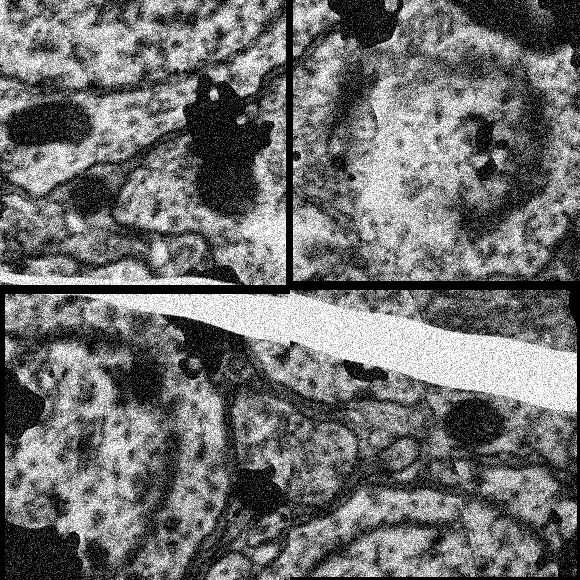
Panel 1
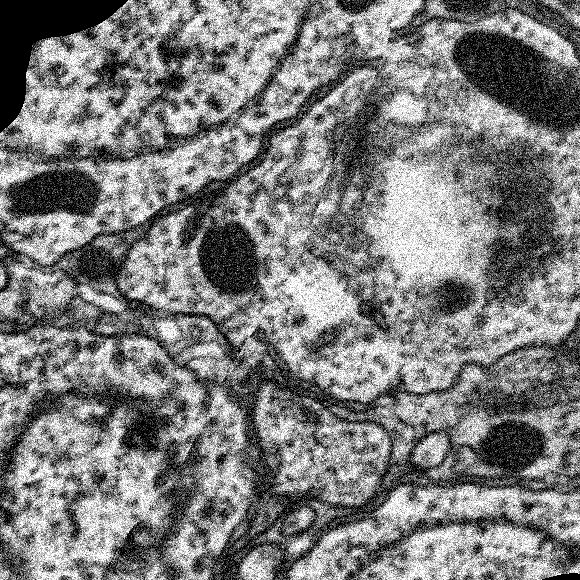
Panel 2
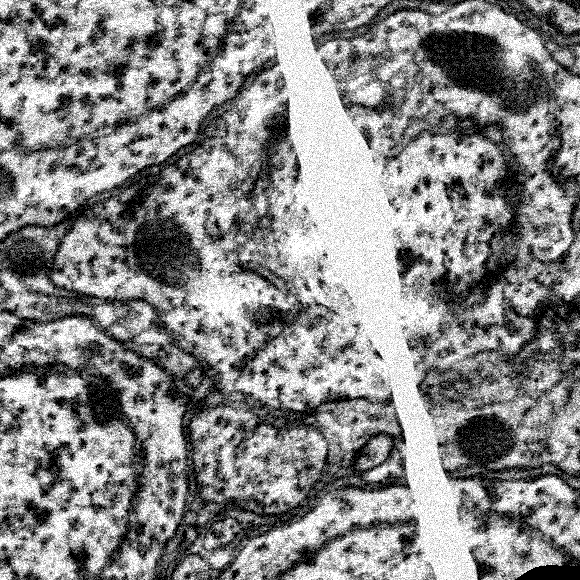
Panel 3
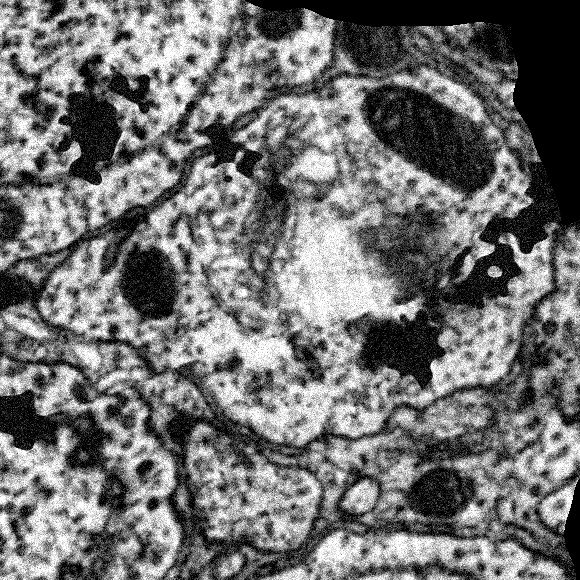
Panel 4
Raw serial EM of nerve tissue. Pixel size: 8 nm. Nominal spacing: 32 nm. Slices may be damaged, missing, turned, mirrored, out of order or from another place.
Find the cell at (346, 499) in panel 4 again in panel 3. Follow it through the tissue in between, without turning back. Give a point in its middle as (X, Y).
(377, 451)

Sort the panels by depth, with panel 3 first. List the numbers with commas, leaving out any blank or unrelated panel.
3, 1, 2, 4

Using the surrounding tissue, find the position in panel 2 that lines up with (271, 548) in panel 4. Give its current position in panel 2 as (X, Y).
(339, 503)

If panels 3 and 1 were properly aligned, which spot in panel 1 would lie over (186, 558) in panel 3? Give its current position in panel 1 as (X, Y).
(226, 555)

